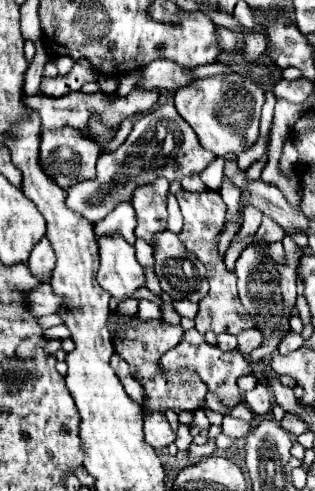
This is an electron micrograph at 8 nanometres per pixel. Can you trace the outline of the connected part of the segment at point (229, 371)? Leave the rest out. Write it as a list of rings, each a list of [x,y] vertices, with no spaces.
[[[192,330],[184,332],[180,344],[172,350],[168,350],[160,362],[158,362],[160,370],[162,372],[176,372],[180,368],[186,368],[186,370],[192,370],[196,372],[202,382],[208,386],[210,392],[214,392],[218,396],[218,400],[226,406],[226,408],[234,408],[242,402],[242,394],[240,394],[240,388],[238,388],[238,378],[240,376],[246,376],[246,374],[252,374],[252,368],[248,364],[248,360],[236,352],[236,350],[230,350],[230,352],[222,352],[218,346],[212,346],[212,344],[206,344],[206,342],[200,342],[200,344],[192,344]]]

